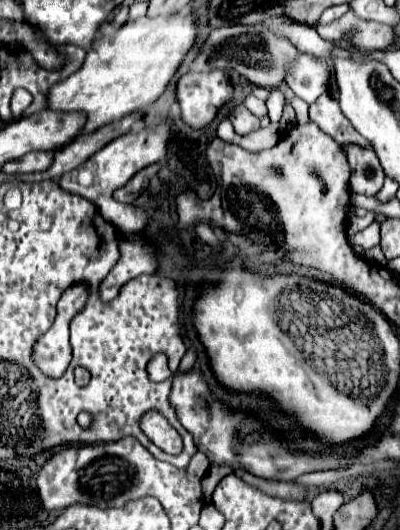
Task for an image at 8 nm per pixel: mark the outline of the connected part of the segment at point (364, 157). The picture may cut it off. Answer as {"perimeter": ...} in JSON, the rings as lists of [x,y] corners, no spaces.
{"perimeter":[[[342,145],[348,165],[350,165],[350,189],[352,193],[376,195],[384,185],[384,171],[380,167],[374,149],[364,149],[358,145]]]}

